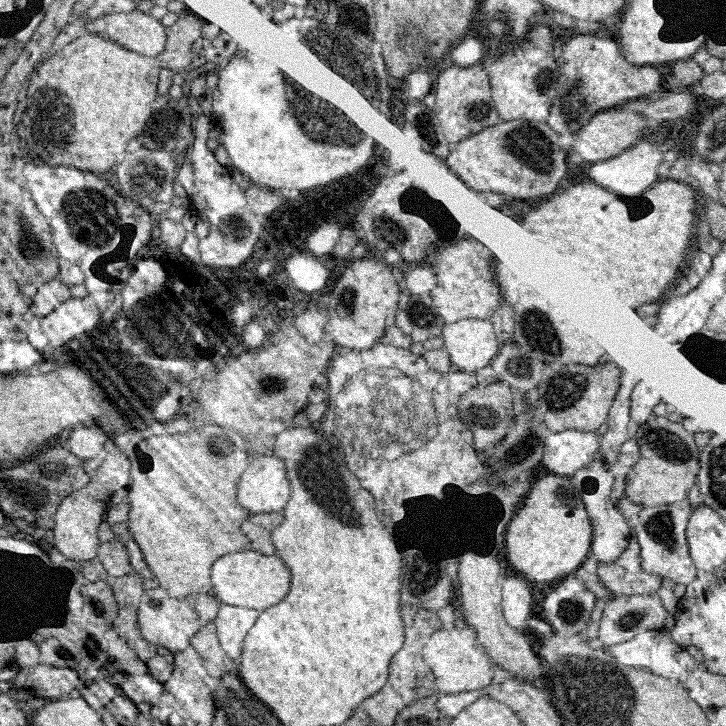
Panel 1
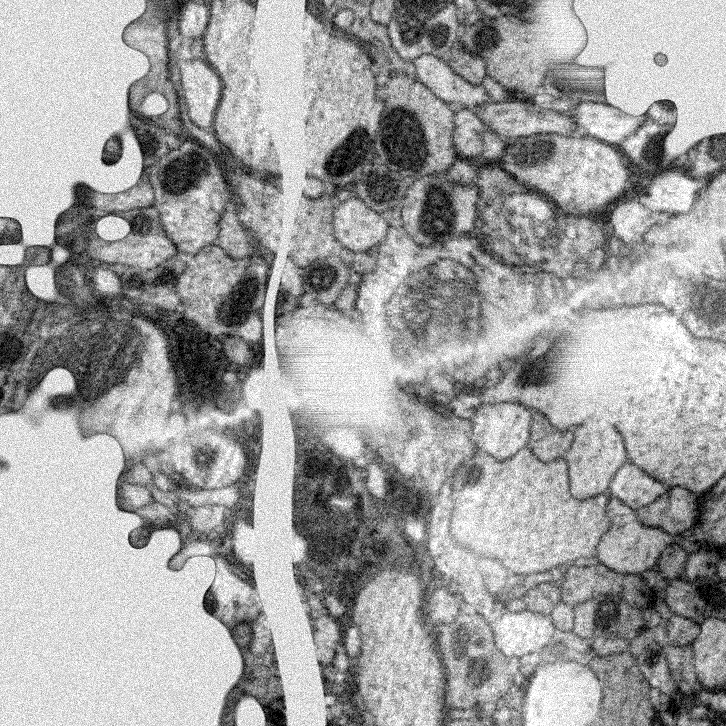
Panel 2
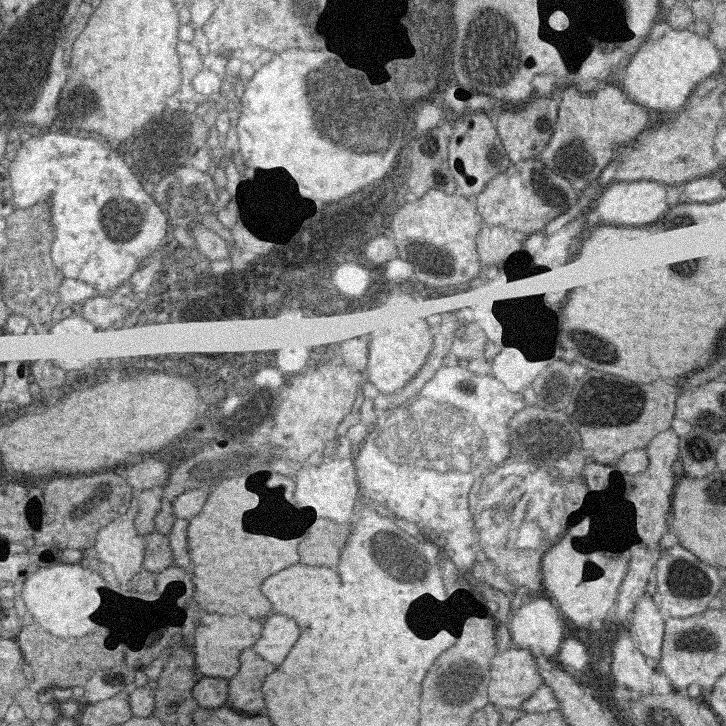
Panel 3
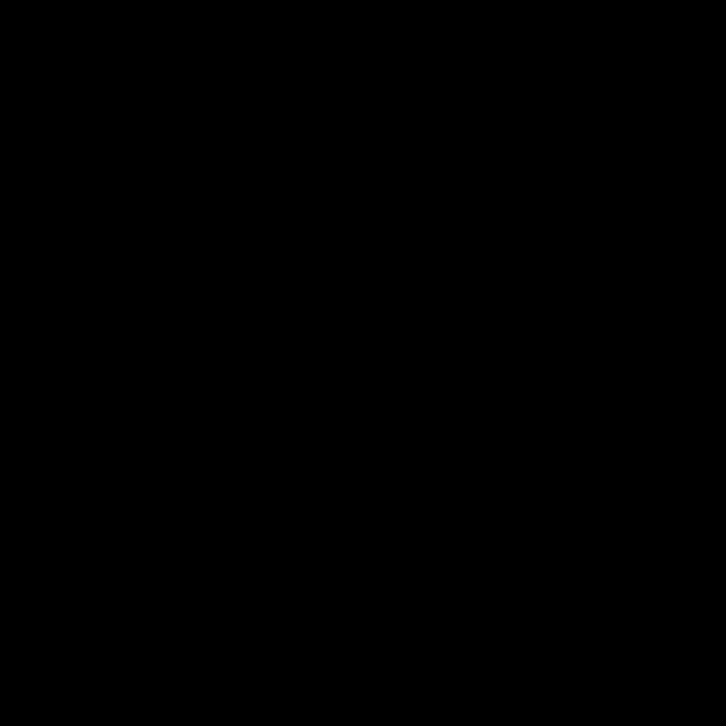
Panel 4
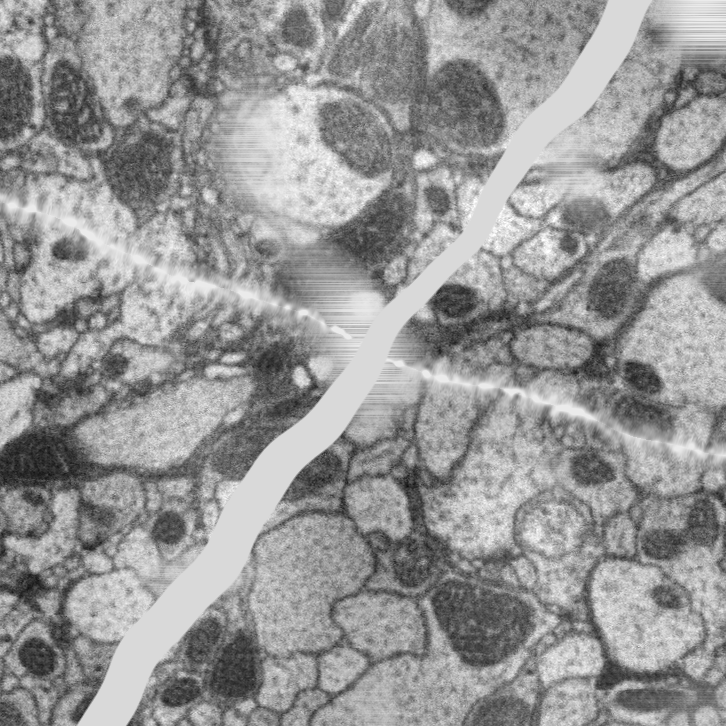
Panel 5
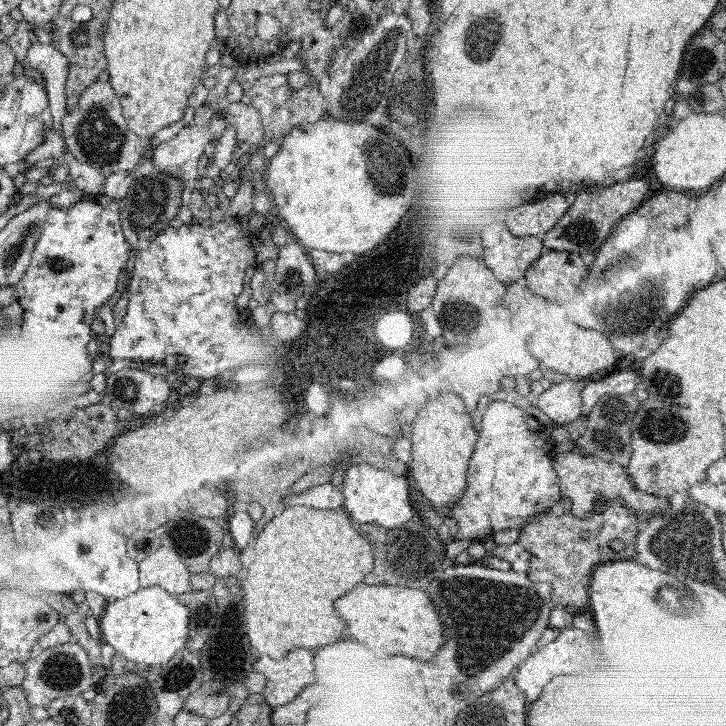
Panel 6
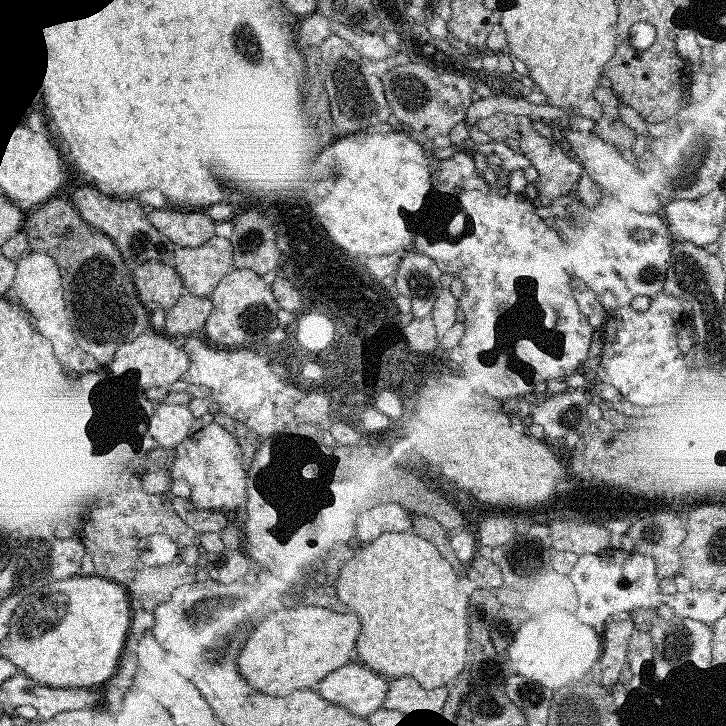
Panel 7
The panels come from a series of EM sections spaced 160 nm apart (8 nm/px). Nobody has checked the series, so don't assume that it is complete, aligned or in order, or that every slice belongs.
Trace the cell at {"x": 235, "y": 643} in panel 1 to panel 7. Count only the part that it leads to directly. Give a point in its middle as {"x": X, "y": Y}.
{"x": 360, "y": 689}

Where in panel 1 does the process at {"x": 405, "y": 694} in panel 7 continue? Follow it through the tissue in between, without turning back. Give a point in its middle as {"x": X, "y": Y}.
{"x": 165, "y": 619}

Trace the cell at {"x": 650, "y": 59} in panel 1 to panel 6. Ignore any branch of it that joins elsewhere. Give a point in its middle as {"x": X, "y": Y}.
{"x": 702, "y": 149}

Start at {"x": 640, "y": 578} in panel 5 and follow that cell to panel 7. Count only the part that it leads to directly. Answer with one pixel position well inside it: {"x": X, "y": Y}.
{"x": 70, "y": 635}

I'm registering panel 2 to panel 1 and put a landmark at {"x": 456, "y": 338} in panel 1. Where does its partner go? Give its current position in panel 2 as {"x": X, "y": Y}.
{"x": 332, "y": 257}

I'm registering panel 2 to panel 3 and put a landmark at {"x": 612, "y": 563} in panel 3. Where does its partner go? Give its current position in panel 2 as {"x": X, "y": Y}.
{"x": 588, "y": 137}

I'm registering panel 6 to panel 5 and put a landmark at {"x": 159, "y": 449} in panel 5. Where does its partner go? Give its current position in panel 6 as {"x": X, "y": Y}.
{"x": 155, "y": 459}

